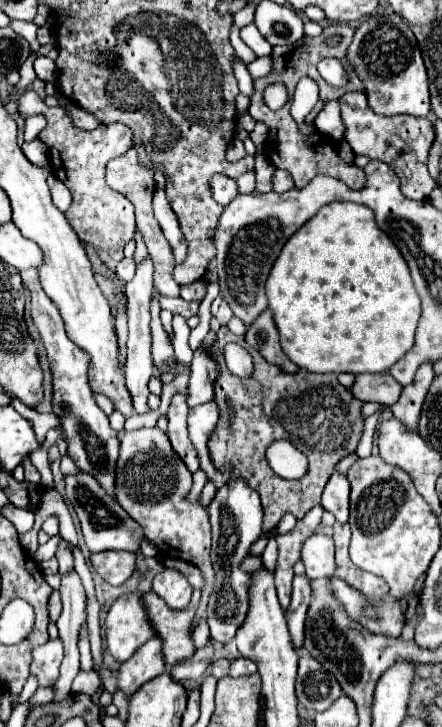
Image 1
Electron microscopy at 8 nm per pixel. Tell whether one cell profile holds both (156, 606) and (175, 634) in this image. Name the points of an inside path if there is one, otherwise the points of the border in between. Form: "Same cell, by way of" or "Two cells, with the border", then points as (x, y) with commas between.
Same cell, by way of (158, 618)

